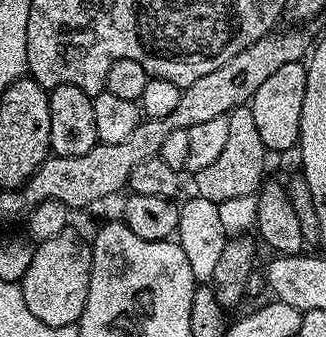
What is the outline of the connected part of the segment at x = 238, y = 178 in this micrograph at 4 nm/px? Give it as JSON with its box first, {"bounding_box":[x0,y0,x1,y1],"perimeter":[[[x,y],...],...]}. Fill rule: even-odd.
{"bounding_box":[195,105,267,202],"perimeter":[[[249,105],[235,107],[227,114],[227,143],[223,151],[216,157],[215,163],[203,167],[203,171],[195,175],[196,196],[216,202],[254,196],[267,177],[265,157],[267,150],[259,136],[252,108]]]}

